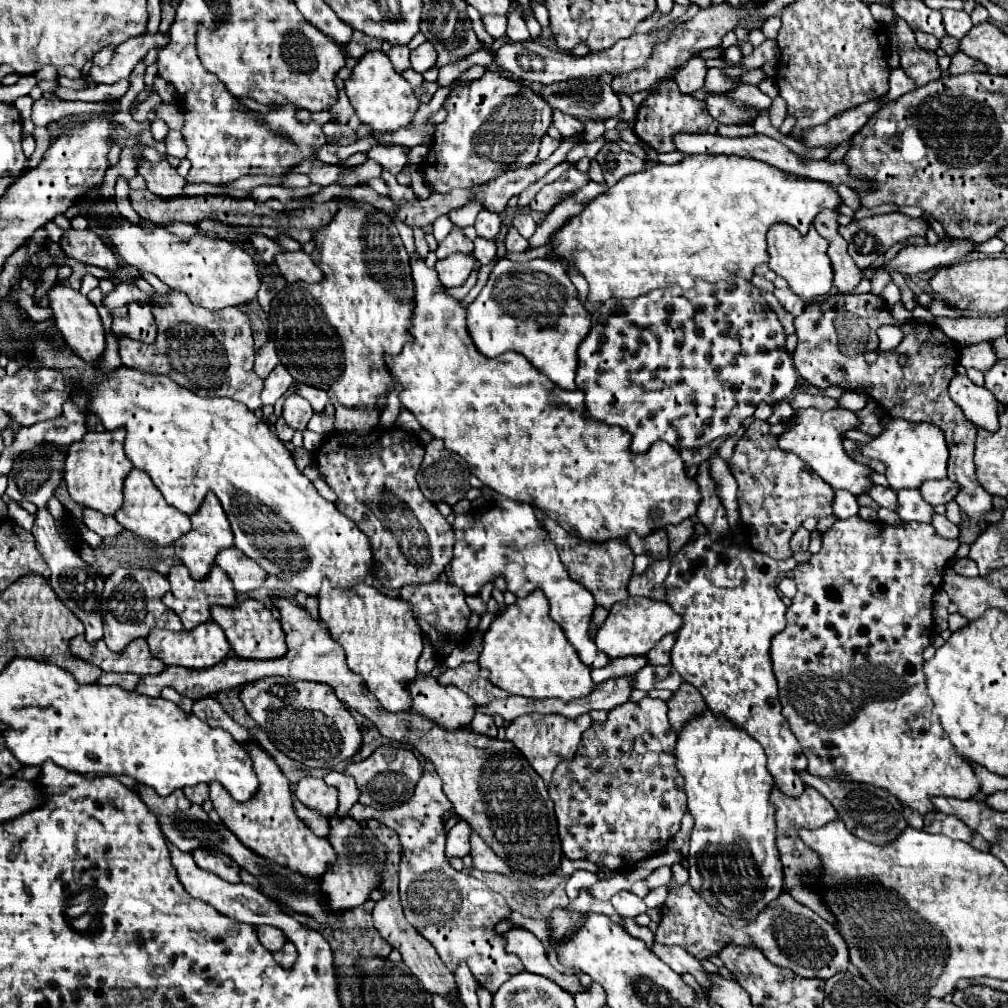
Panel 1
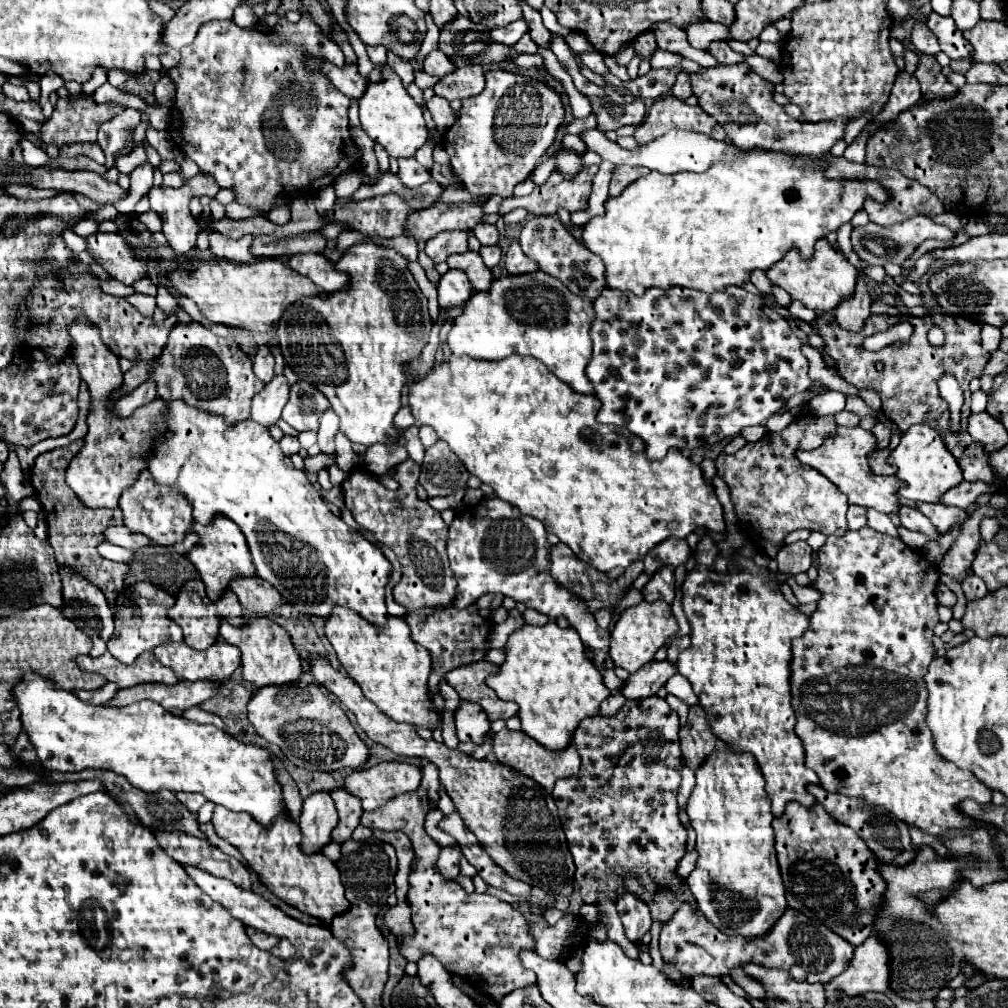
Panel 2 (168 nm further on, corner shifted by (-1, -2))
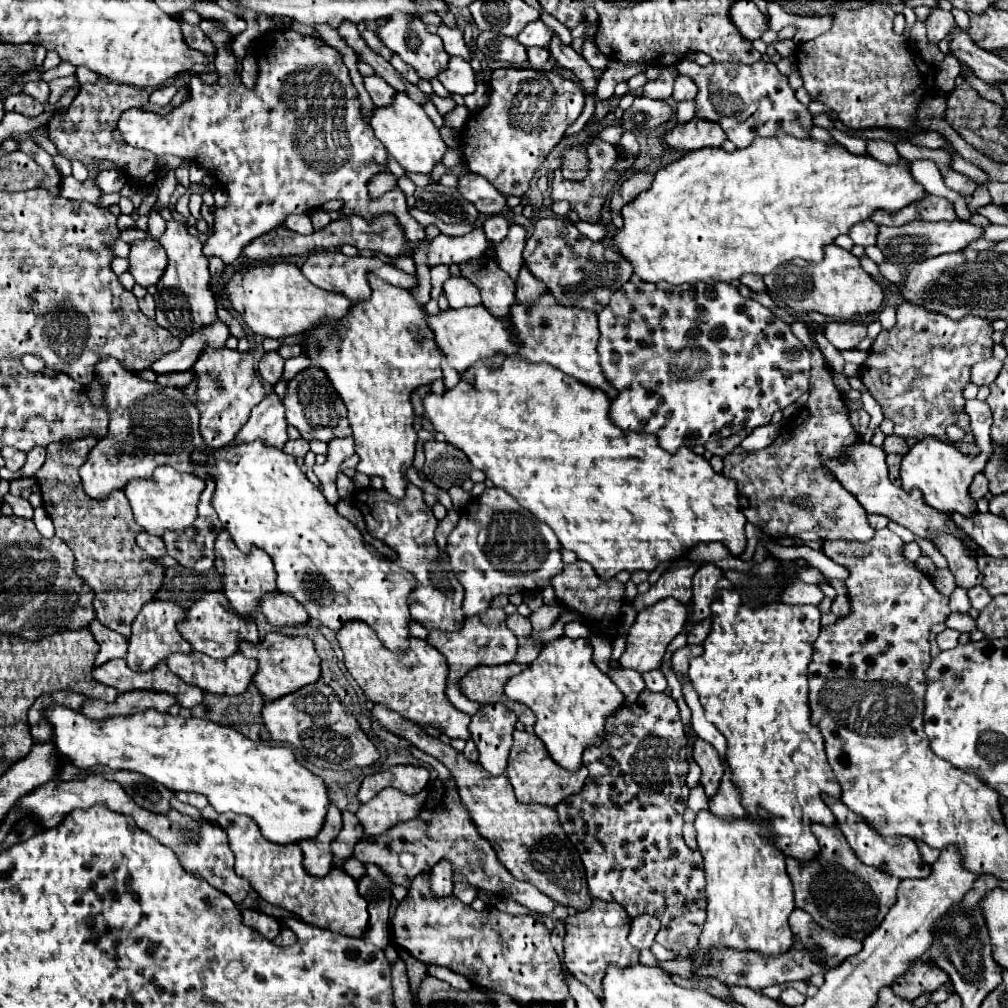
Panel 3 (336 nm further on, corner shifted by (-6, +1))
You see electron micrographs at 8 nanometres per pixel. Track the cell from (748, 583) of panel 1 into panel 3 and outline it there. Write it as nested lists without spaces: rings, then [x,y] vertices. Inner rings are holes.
[[[730,589],[730,591],[722,591],[722,595],[718,599],[714,599],[714,605],[710,605],[712,609],[712,629],[710,635],[704,641],[704,655],[696,657],[690,661],[690,671],[688,671],[688,679],[692,681],[694,689],[698,691],[700,703],[706,711],[706,719],[712,721],[716,725],[716,729],[726,737],[728,741],[728,751],[726,751],[726,761],[732,769],[732,781],[734,785],[742,791],[742,805],[746,807],[746,811],[750,815],[754,815],[754,811],[760,807],[764,807],[772,819],[772,835],[776,845],[784,851],[784,855],[796,857],[800,861],[808,861],[818,853],[818,845],[816,845],[816,837],[810,831],[810,821],[818,821],[818,823],[834,823],[834,815],[828,809],[828,805],[822,801],[822,793],[828,793],[832,797],[840,797],[840,785],[832,773],[832,767],[826,761],[826,753],[824,753],[824,739],[820,735],[820,731],[810,725],[810,707],[808,707],[808,663],[810,663],[810,645],[816,641],[818,631],[820,631],[820,611],[814,605],[804,605],[804,607],[796,607],[796,605],[786,605],[782,601],[778,603],[770,603],[770,607],[758,607],[758,609],[750,609],[746,605],[742,605],[742,601],[738,599],[738,591]]]

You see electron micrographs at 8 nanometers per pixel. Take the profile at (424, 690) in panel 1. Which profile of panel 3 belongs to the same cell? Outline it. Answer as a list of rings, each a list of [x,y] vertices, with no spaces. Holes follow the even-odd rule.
[[[502,703],[482,705],[470,721],[470,739],[478,747],[480,765],[490,775],[502,775],[506,771],[514,723],[516,715]]]

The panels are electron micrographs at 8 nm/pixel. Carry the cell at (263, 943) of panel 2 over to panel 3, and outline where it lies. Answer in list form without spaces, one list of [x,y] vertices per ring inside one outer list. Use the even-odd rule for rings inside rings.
[[[244,909],[244,911],[242,911],[242,921],[244,921],[248,927],[256,929],[256,931],[258,931],[260,935],[264,935],[266,939],[274,939],[274,937],[280,933],[280,923],[278,923],[274,917],[266,915],[266,913],[258,911],[258,909]]]

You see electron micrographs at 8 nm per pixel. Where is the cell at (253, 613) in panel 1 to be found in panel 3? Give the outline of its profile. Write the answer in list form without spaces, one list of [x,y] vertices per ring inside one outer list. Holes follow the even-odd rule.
[[[272,631],[260,643],[240,643],[240,653],[258,659],[258,671],[252,681],[268,701],[292,693],[308,683],[316,683],[320,677],[320,657],[308,637],[286,637]]]

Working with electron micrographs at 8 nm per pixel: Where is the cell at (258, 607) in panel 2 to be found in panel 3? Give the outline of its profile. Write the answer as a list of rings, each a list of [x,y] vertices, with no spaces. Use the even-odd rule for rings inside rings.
[[[274,591],[274,595],[264,595],[258,611],[264,613],[268,623],[272,625],[300,625],[308,619],[304,607],[296,603],[292,595],[286,595],[282,591]]]

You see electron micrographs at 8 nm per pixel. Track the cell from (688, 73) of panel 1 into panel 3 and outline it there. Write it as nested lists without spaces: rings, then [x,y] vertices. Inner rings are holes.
[[[678,75],[676,77],[676,83],[674,83],[674,93],[672,93],[672,97],[676,99],[676,101],[686,101],[686,99],[694,99],[696,97],[696,85],[694,85],[694,81],[690,79],[690,77],[686,77],[686,75]]]

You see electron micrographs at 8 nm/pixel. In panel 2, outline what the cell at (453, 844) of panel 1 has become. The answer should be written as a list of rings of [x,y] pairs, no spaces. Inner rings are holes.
[[[441,848],[437,868],[445,880],[455,880],[459,876],[459,858],[461,858],[459,848]]]

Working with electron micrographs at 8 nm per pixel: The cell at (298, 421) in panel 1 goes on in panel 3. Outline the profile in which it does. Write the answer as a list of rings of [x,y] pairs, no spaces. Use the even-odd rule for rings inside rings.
[[[310,367],[300,371],[292,381],[288,381],[288,389],[284,395],[286,405],[286,419],[288,425],[296,427],[304,439],[318,439],[318,441],[330,441],[334,437],[350,437],[352,429],[346,419],[346,407],[342,399],[336,395],[334,387],[330,387],[330,381],[326,379],[324,371],[318,367]]]

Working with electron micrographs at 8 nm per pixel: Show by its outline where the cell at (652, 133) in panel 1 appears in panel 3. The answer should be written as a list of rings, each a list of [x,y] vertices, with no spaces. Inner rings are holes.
[[[692,117],[688,123],[676,123],[664,135],[666,145],[676,147],[680,151],[694,151],[702,147],[722,147],[726,141],[726,133],[718,123],[708,123],[706,119]]]

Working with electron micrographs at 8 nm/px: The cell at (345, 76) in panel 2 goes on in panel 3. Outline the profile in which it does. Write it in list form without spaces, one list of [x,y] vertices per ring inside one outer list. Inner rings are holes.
[[[378,75],[364,77],[364,87],[366,87],[366,91],[370,93],[370,97],[372,97],[372,101],[374,101],[376,107],[388,105],[388,103],[392,101],[394,93],[396,93],[396,91],[394,91],[382,77],[378,77]]]

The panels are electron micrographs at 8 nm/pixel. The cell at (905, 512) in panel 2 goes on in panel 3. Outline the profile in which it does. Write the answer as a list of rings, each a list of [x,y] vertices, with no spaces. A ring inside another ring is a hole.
[[[936,535],[932,543],[948,559],[948,569],[954,573],[960,587],[970,589],[982,583],[982,575],[976,567],[976,557],[962,541],[958,541],[954,535]]]

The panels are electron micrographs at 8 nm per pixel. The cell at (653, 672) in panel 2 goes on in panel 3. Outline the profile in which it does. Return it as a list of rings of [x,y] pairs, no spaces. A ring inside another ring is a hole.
[[[686,645],[678,651],[672,653],[672,659],[670,659],[670,667],[676,675],[686,675],[688,673],[688,661],[692,657],[698,657],[702,653],[702,645]]]

